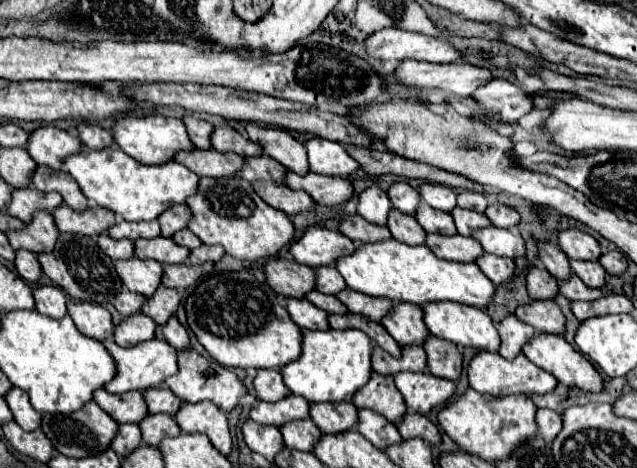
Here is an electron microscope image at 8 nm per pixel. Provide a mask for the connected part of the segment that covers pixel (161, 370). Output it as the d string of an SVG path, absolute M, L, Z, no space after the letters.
M110 339L110 341L104 341L104 347L110 351L110 355L114 357L116 365L118 365L116 379L106 385L108 393L122 395L128 391L146 391L152 387L160 387L168 377L178 373L178 351L172 345L168 345L166 341L154 339L154 341L144 341L142 345L124 349Z

